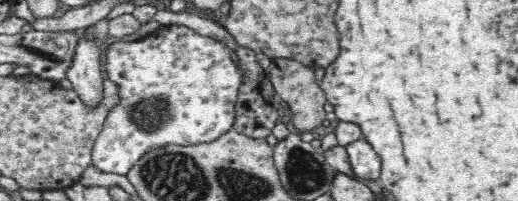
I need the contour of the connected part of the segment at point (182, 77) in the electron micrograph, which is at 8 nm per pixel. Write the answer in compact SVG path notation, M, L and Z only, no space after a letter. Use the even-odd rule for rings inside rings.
M161 25L149 36L142 37L136 41L111 43L107 48L105 71L107 72L107 80L111 80L117 84L117 103L109 109L102 131L99 133L92 147L92 163L99 171L103 171L103 174L111 175L117 173L117 175L126 176L141 157L151 150L170 145L185 147L206 144L217 141L221 135L225 135L225 133L233 130L236 114L235 104L238 98L239 88L242 84L242 74L235 66L235 63L233 63L232 50L221 41L200 35L185 25Z

